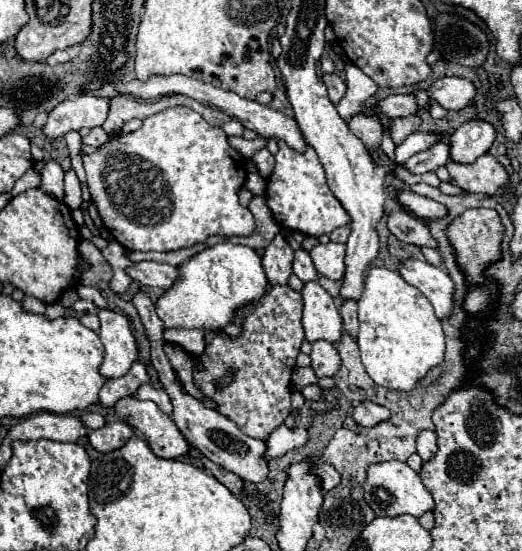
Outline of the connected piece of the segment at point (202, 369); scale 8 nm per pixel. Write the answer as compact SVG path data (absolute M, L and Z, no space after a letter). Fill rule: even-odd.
M276 285L266 291L266 295L256 303L256 307L244 317L242 333L238 337L214 337L202 355L194 357L194 385L202 391L204 397L216 403L216 411L224 417L232 419L242 433L254 439L268 439L272 429L280 427L290 413L290 397L292 397L292 371L296 367L296 357L300 353L300 345L304 341L302 327L302 293L290 289L288 285ZM224 375L232 375L230 385L216 387L218 379Z

